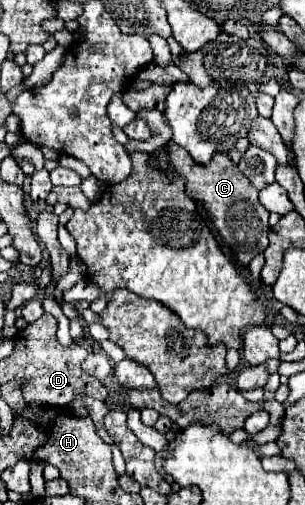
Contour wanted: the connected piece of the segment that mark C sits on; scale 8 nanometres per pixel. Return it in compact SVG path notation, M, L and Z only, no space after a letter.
M168 144L162 150L168 154L168 166L188 182L186 194L192 200L198 198L204 204L222 240L234 248L238 262L244 266L250 264L250 260L268 246L268 232L270 232L268 224L270 212L262 208L258 200L258 190L254 190L250 180L242 176L238 166L230 160L228 152L218 152L218 156L214 156L210 164L194 164L194 160L190 160L190 154L184 148L178 148L176 144Z

